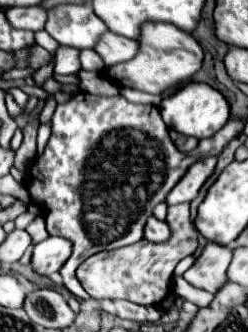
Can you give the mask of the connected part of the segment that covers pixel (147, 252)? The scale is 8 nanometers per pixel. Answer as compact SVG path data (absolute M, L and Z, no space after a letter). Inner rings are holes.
M189 202L169 206L165 222L171 228L171 238L167 242L153 243L146 239L133 246L97 252L89 256L79 268L77 278L91 298L109 300L129 300L135 304L161 304L171 292L171 276L179 260L197 250L197 232L189 222Z

